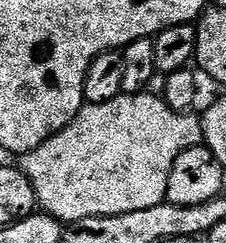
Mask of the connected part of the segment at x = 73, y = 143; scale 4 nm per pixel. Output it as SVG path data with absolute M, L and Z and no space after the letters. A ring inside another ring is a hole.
M122 94L110 102L85 103L61 132L42 142L42 146L23 153L22 171L34 186L37 205L47 215L71 226L77 220L130 214L165 203L170 170L174 170L178 154L199 145L203 138L204 125L199 115L170 110L158 96Z

